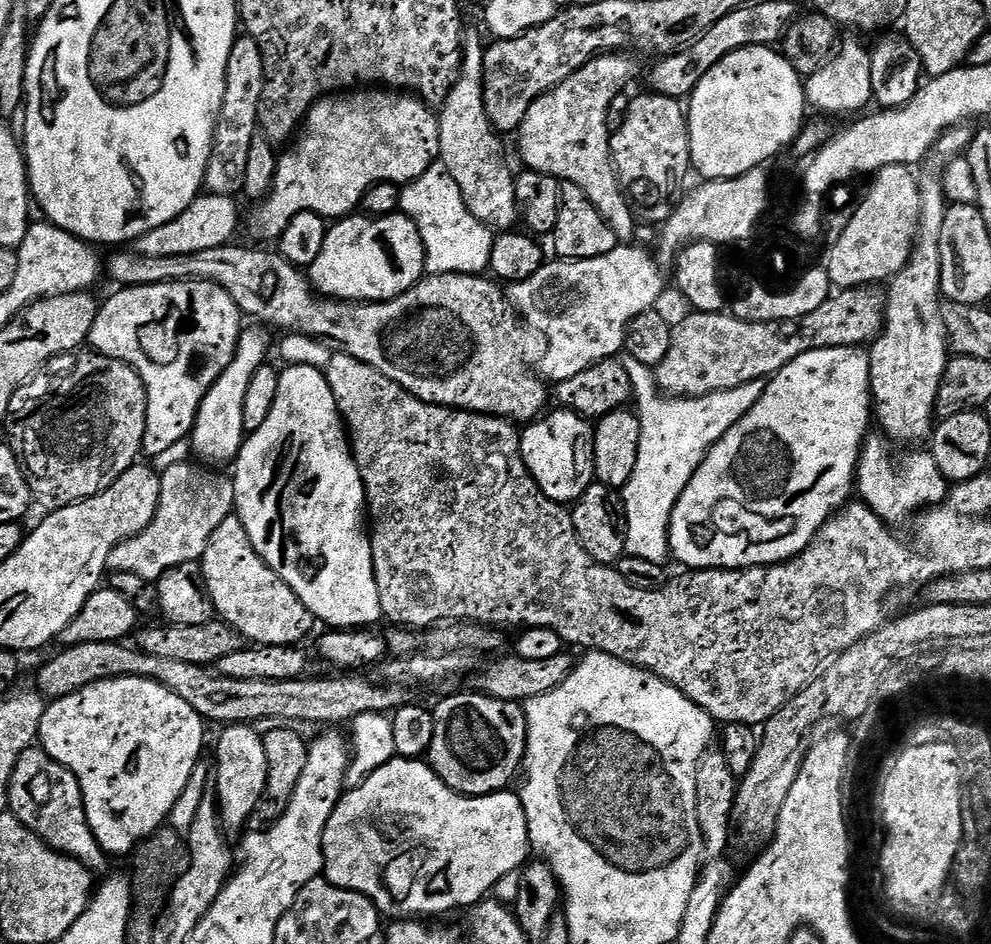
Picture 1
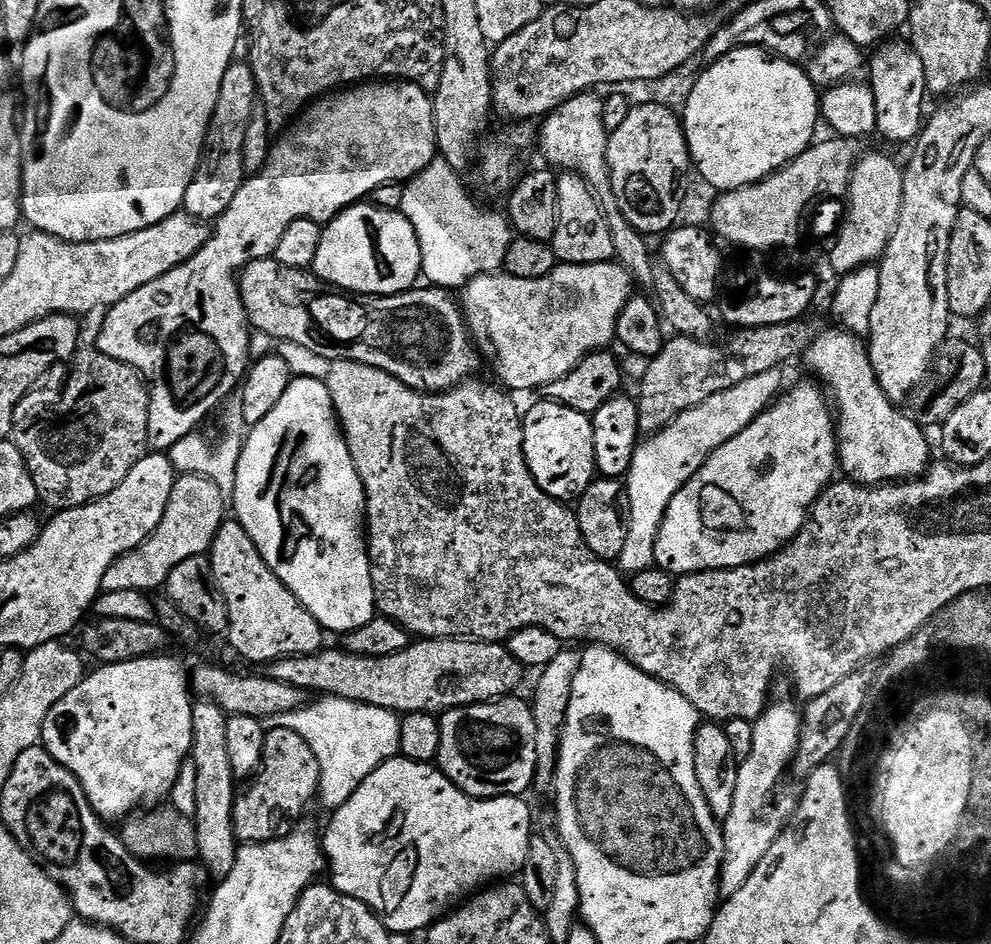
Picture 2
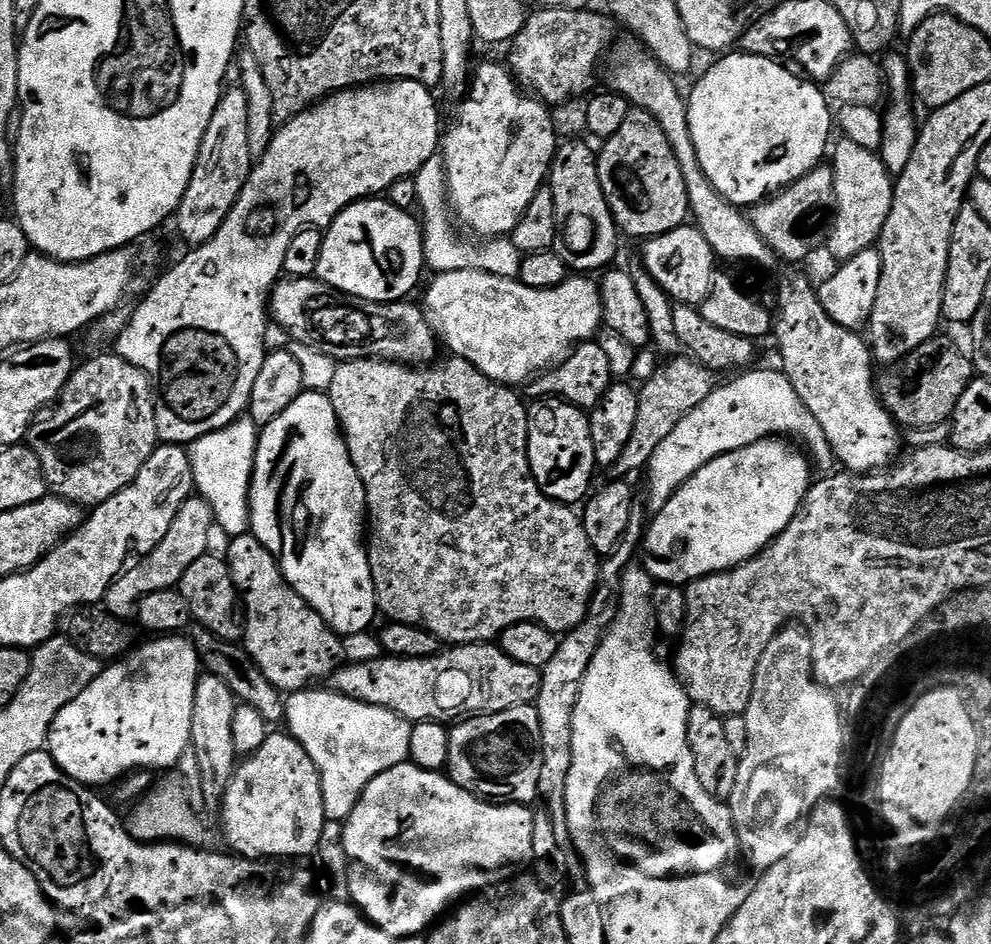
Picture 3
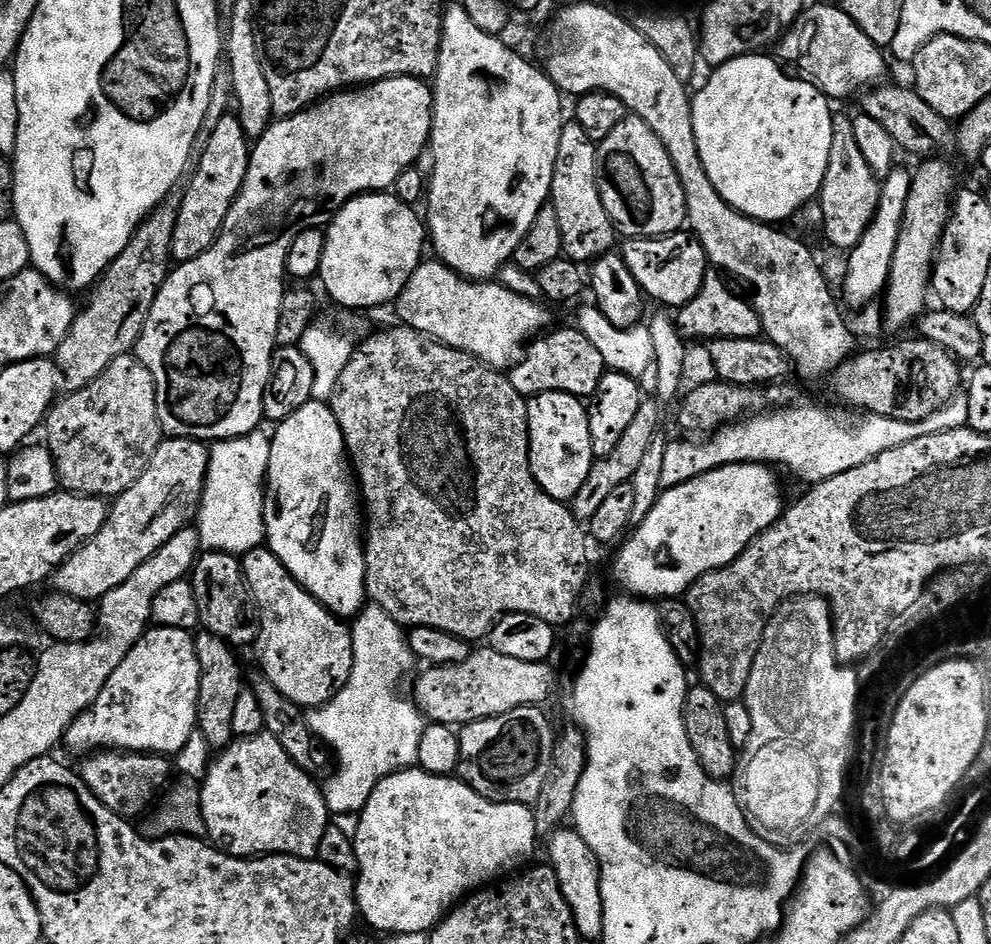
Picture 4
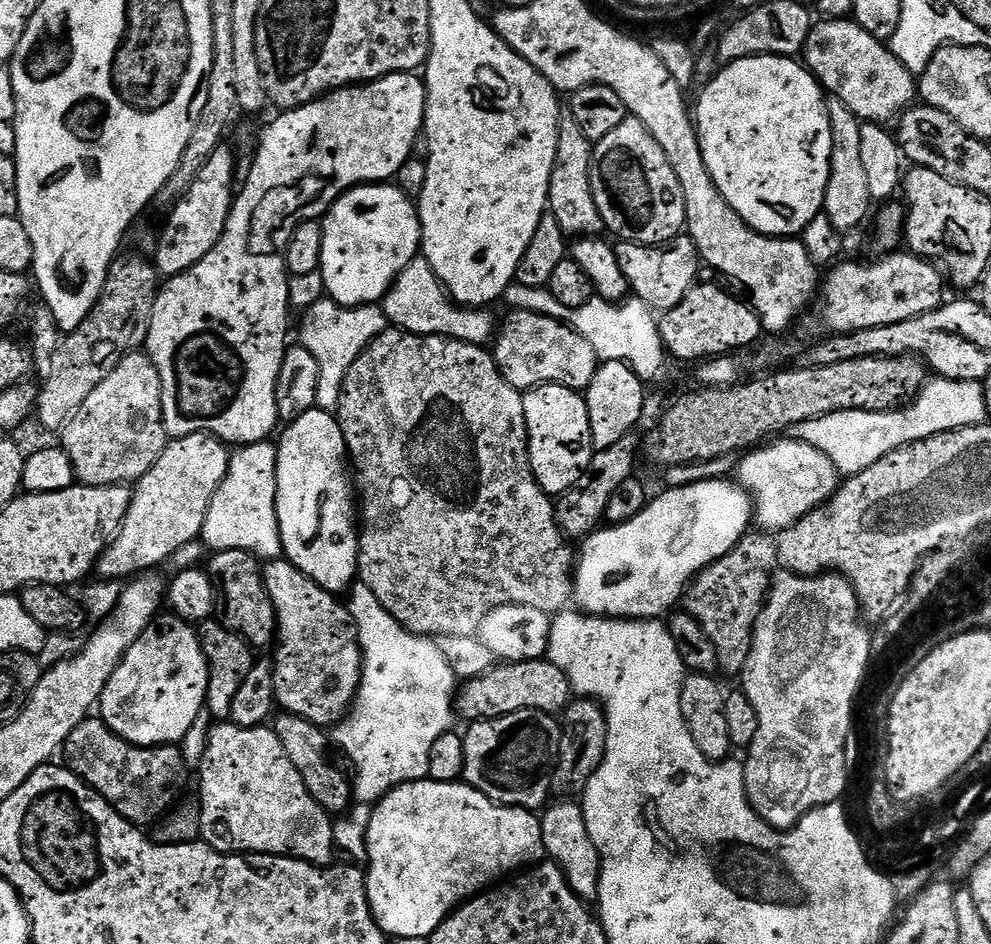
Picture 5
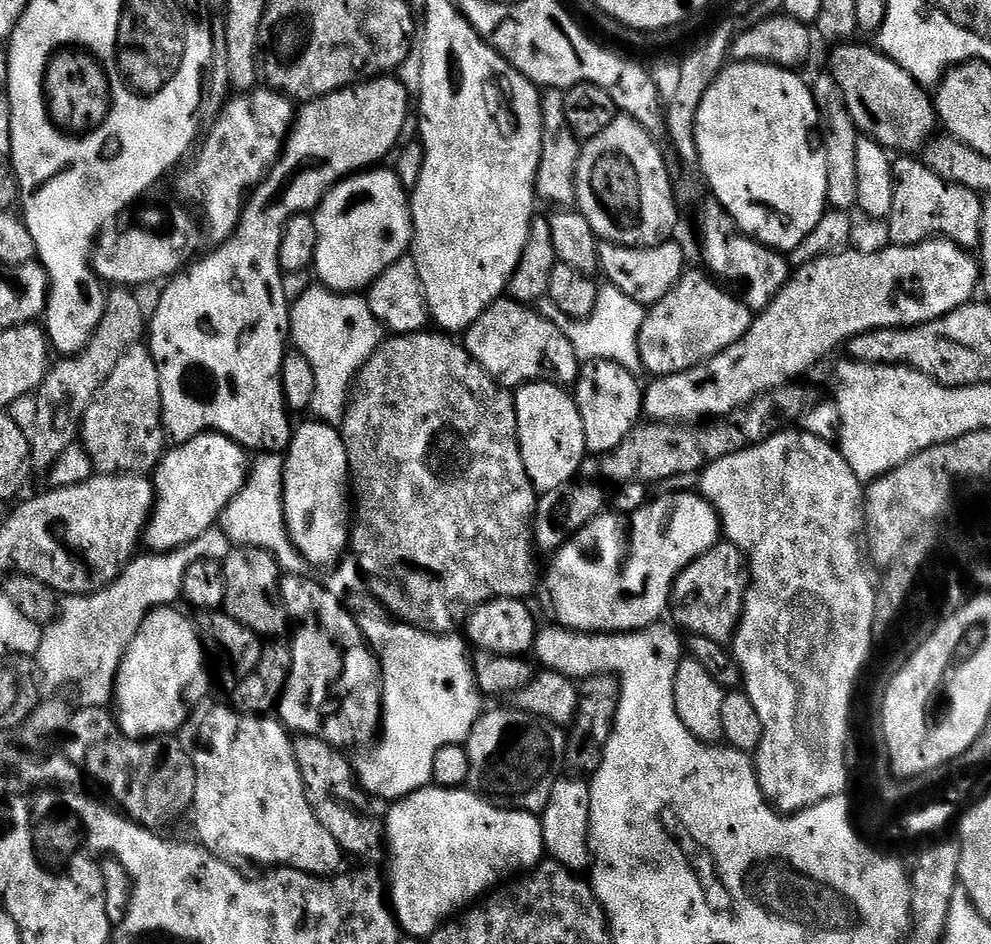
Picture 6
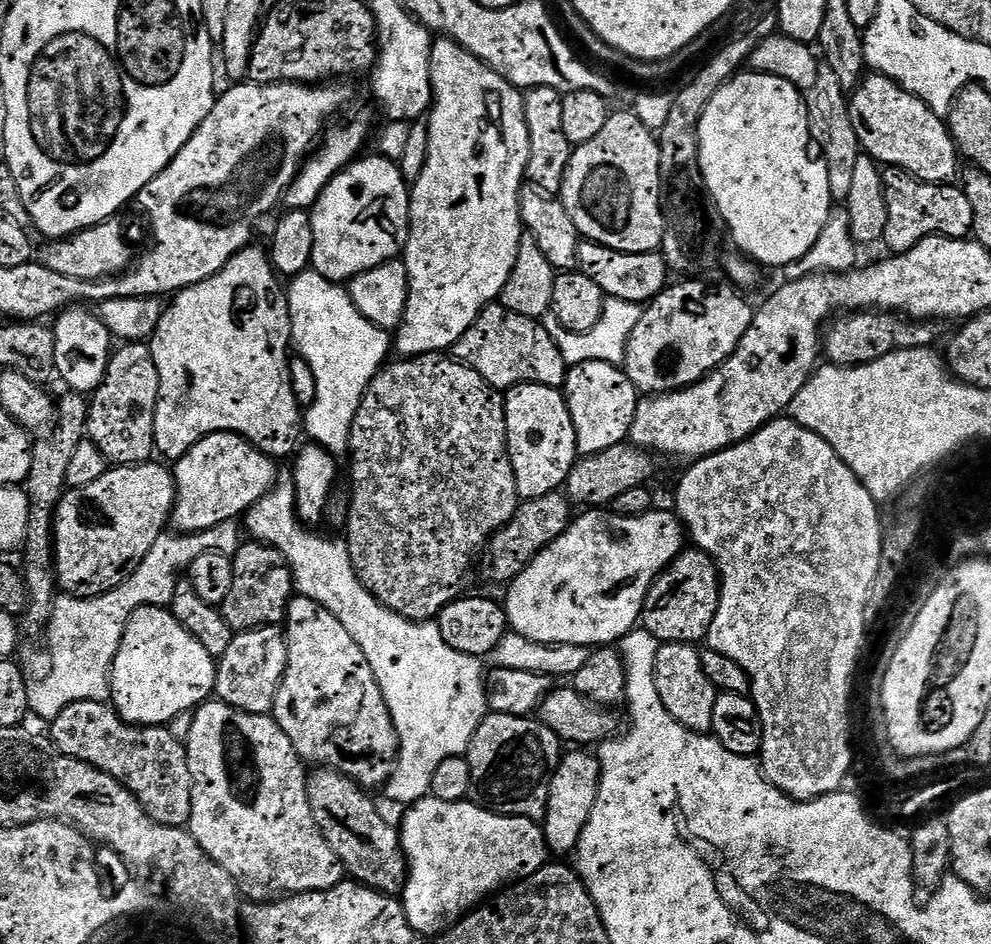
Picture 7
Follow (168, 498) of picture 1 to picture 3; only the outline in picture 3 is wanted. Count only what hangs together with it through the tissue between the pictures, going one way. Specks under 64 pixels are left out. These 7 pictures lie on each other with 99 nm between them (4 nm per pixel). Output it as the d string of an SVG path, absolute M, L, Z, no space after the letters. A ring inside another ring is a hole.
M199 494L189 496L188 501L178 510L170 530L166 530L166 538L154 546L154 550L143 553L136 565L125 567L117 576L116 581L108 588L106 607L113 616L128 618L135 613L136 606L141 596L154 594L158 590L176 588L182 574L190 570L190 562L198 562L198 558L209 555L208 543L212 540L214 519L211 506ZM133 567L133 568L132 568Z

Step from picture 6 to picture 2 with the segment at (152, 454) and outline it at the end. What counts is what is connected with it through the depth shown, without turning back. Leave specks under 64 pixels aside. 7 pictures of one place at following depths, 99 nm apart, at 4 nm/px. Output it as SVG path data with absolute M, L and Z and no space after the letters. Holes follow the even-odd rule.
M95 347L86 348L77 351L74 357L72 377L56 409L45 420L21 419L14 428L14 443L18 450L22 450L26 466L34 478L39 503L49 504L52 510L80 508L94 500L101 500L110 494L110 490L118 487L128 477L133 466L150 452L150 389L144 377L129 364L118 362Z

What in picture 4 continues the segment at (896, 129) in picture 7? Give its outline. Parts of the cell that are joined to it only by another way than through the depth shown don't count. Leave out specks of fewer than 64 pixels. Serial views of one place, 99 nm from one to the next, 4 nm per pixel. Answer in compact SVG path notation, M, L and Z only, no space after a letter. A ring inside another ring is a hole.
M832 4L805 7L792 27L780 37L779 48L781 61L804 64L808 71L805 72L807 79L833 101L844 100L852 95L855 97L861 90L879 85L885 79L885 53L877 44L870 42L870 38L862 34L862 30L848 17L843 7L837 5L836 8Z

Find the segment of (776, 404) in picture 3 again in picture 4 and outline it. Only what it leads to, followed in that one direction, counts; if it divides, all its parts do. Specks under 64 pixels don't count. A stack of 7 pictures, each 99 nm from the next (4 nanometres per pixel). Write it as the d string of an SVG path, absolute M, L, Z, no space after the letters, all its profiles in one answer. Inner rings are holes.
M953 398L947 406L930 414L930 418L918 422L902 422L885 416L864 414L857 424L851 424L824 408L796 407L772 408L745 418L711 433L705 439L708 440L705 444L691 444L688 438L674 441L665 450L664 457L658 460L662 470L662 489L684 484L687 480L727 464L786 464L804 478L805 485L821 484L824 480L846 474L846 470L854 470L878 458L878 454L886 450L894 450L894 446L902 446L926 434L962 428L968 423L968 402L964 398Z

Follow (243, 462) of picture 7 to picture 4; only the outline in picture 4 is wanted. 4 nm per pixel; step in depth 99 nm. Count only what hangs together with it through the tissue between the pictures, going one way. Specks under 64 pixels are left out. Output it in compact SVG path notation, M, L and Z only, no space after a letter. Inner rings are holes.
M183 438L165 439L154 454L151 464L138 482L111 501L108 509L108 521L94 534L94 538L87 540L81 548L69 556L54 573L55 591L65 592L74 598L82 598L89 602L99 602L110 590L122 586L142 562L146 562L170 538L178 534L180 528L185 527L189 522L197 519L197 512L200 508L200 499L203 497L204 480L207 478L209 445L198 440L186 440Z

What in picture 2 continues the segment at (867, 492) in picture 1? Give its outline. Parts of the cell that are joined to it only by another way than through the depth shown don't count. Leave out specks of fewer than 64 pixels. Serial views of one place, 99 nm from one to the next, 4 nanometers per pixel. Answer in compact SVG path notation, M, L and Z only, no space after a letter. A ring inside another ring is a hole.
M833 326L821 336L812 336L802 361L822 382L834 409L838 468L854 484L891 484L924 475L933 463L932 448L923 427L907 411L899 412L884 393L868 357L868 345L859 335Z

